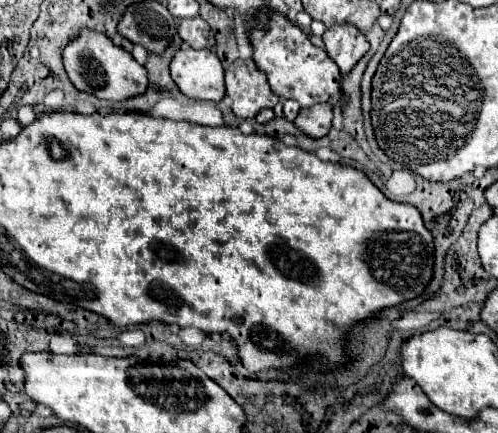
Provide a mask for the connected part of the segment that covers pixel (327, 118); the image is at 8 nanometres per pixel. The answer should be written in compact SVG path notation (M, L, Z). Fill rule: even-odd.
M311 105L299 111L299 115L295 117L295 125L299 131L303 131L307 137L319 139L325 137L331 129L331 119L333 119L333 109L331 105Z

